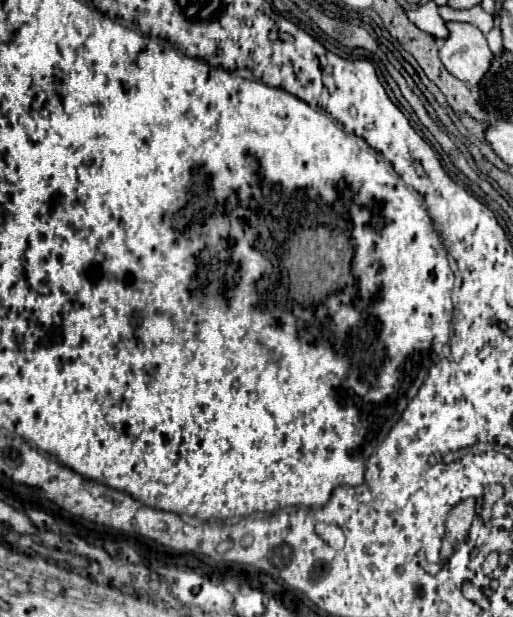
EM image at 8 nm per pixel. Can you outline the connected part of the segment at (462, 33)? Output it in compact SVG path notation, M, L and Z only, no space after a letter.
M448 21L446 25L448 37L442 41L442 49L438 49L442 65L454 77L470 85L478 85L492 61L492 51L486 37L470 23Z

